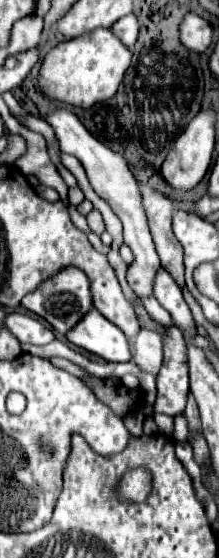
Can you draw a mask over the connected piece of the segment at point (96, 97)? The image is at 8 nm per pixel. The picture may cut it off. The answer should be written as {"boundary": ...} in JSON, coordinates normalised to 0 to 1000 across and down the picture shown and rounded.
{"boundary":[[[438,52],[365,70],[320,70],[228,88],[174,131],[174,152],[201,174],[329,192],[402,195],[530,170],[539,152],[594,120],[603,95],[502,59],[502,52]]]}

